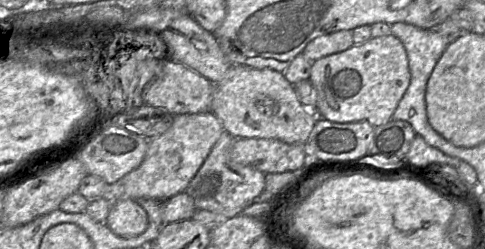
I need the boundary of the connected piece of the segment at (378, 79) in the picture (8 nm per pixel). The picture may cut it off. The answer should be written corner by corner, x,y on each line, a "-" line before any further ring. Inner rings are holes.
389,34
316,60
309,80
318,95
317,117
336,123
368,121
373,127
380,127
392,120
410,85
411,74
403,43

